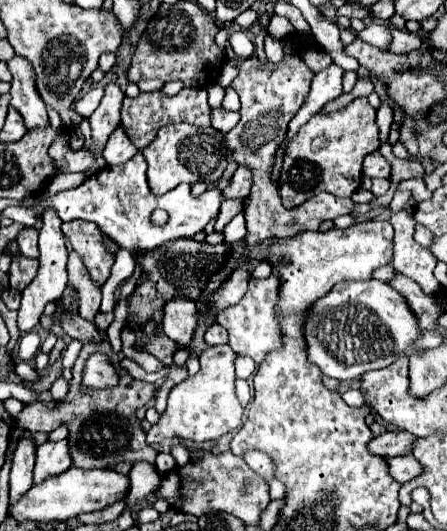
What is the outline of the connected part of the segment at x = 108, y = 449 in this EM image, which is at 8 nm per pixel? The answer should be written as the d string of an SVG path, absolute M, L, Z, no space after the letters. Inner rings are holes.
M76 358L72 366L72 380L68 382L68 394L64 400L56 404L56 408L38 410L36 404L24 406L24 410L16 416L16 422L24 430L42 430L50 432L60 426L70 430L68 434L68 450L74 466L98 466L98 468L114 468L118 462L138 462L146 460L154 464L156 450L146 444L146 432L136 418L136 410L146 406L154 394L156 384L140 382L128 374L128 382L120 382L114 390L98 390L98 392L80 392L80 368L82 360Z

